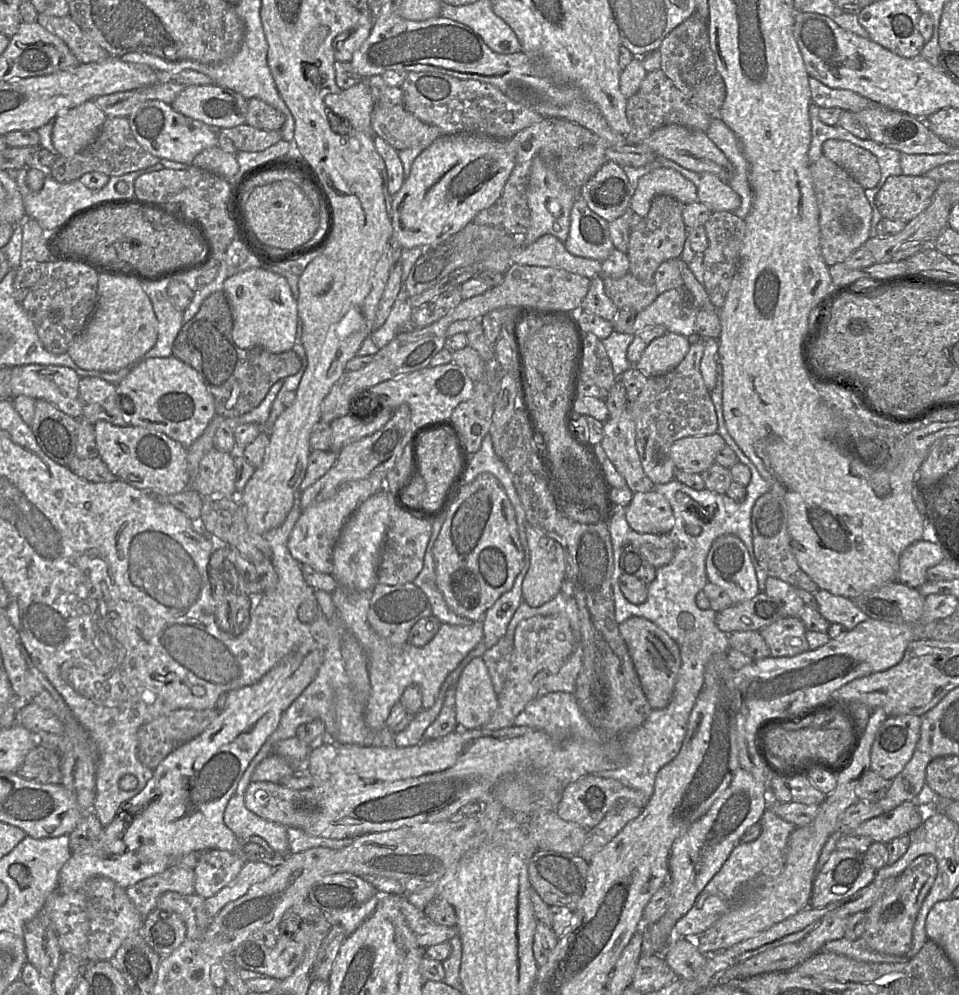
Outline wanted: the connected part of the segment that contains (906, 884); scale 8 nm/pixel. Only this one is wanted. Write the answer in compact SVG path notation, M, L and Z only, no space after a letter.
M921 855L896 878L891 887L882 893L866 911L861 939L872 950L888 956L903 957L912 947L913 927L917 914L928 895L937 874L937 863L932 855Z

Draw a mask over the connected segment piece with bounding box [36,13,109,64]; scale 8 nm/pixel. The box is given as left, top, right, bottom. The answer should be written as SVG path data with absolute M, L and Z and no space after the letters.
M38 13L36 22L62 39L80 63L102 62L109 56L69 15L57 17Z

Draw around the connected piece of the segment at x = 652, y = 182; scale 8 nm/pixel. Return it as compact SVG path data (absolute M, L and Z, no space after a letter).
M654 167L639 179L630 199L630 211L638 218L644 218L650 210L652 200L663 194L674 197L684 206L697 201L698 198L697 187L679 172L672 168Z

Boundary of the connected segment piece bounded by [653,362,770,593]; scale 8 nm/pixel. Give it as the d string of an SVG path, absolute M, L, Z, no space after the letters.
M719 362L717 364L717 380L714 388L710 391L710 397L712 400L712 403L715 408L715 412L717 415L718 419L718 429L717 429L717 434L720 435L723 440L725 441L726 445L729 446L734 453L736 454L738 460L743 463L745 466L748 467L751 473L751 480L749 484L745 487L746 488L746 497L743 501L738 502L730 498L727 494L719 494L713 491L708 490L707 488L697 491L694 490L685 484L681 483L680 481L676 479L672 479L670 482L666 484L654 484L653 490L656 492L662 494L667 501L670 503L674 517L676 517L676 510L677 505L675 502L675 499L679 503L683 505L683 511L685 509L693 509L693 510L699 510L704 508L710 509L710 512L706 517L710 517L712 519L711 523L716 523L715 525L721 525L721 528L723 529L723 533L725 534L732 534L737 536L746 546L750 559L752 561L752 564L754 566L755 572L756 572L756 577L757 577L757 583L758 583L758 588L760 592L765 591L765 584L766 584L766 579L767 579L767 573L763 569L762 566L758 563L755 553L754 553L754 548L753 548L753 538L752 538L752 529L751 529L751 512L754 503L756 500L766 493L770 487L766 480L761 476L759 471L757 470L756 466L752 463L752 461L742 452L742 450L739 448L739 446L736 444L734 439L731 437L729 434L725 420L723 417L723 396L722 396L722 389L723 389L723 376L722 376L722 368L719 365Z

